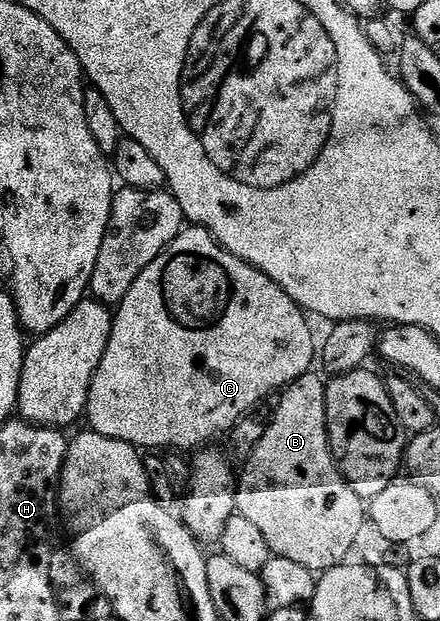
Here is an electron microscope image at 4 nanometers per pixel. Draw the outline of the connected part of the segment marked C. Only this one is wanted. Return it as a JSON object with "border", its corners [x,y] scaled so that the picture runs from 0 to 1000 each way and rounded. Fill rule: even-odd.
{"border":[[[418,367],[311,444],[302,464],[284,470],[257,506],[257,535],[248,541],[248,554],[239,560],[239,573],[230,573],[230,586],[211,605],[211,618],[202,625],[195,678],[214,697],[248,702],[257,709],[289,712],[325,728],[443,728],[455,721],[482,717],[486,705],[523,700],[525,691],[573,660],[582,659],[618,634],[632,636],[659,622],[686,602],[700,601],[720,583],[720,544],[707,533],[700,507],[668,483],[611,444],[602,444],[582,428],[570,428],[534,409],[525,409],[486,383],[473,370],[459,367]]]}

